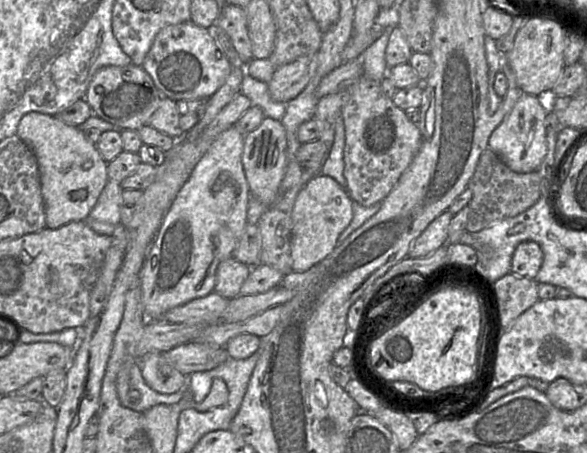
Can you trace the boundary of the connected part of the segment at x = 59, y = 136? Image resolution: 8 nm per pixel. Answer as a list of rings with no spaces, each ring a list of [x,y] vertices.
[[[29,112],[22,116],[16,135],[32,149],[38,162],[46,227],[57,229],[73,221],[84,221],[108,180],[107,162],[102,158],[96,144],[90,142],[79,127],[65,124],[55,116],[40,112]]]

